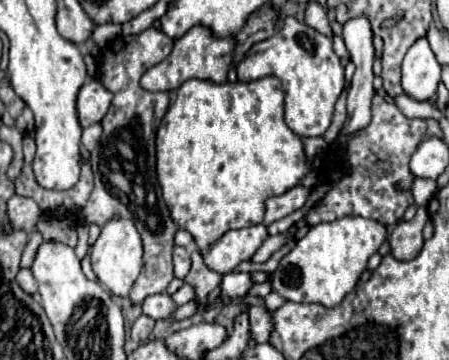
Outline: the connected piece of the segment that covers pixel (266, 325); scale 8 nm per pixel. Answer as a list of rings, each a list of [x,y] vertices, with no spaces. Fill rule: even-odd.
[[[251,304],[249,318],[251,318],[251,336],[259,344],[267,342],[271,338],[271,328],[275,328],[275,324],[271,324],[271,312],[265,306]]]

